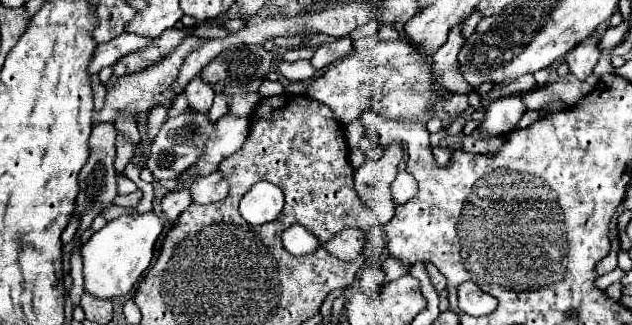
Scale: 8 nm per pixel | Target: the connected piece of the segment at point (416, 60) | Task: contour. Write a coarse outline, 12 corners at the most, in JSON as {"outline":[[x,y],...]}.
{"outline":[[408,39],[354,40],[306,95],[344,125],[370,107],[422,119],[432,61]]}

